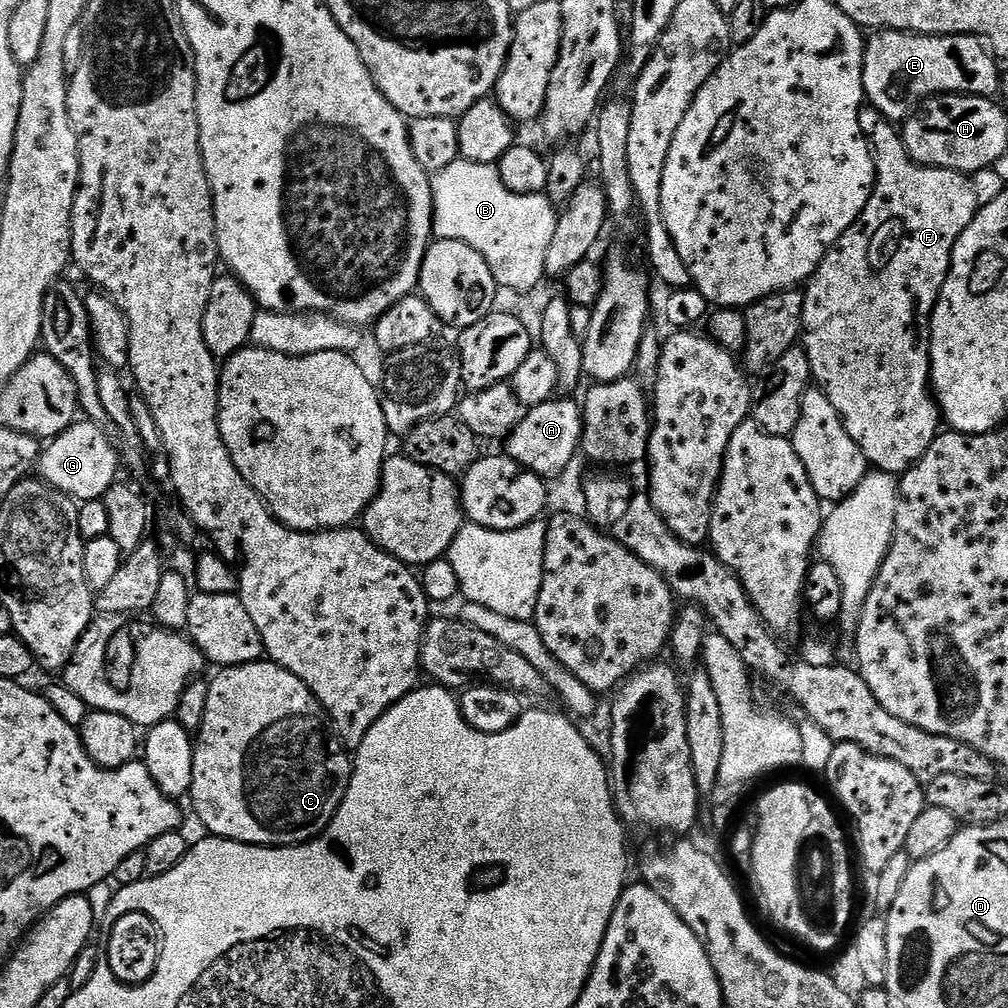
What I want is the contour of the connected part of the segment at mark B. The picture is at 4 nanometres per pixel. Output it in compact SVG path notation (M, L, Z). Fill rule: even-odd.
M459 159L456 163L446 166L446 170L435 173L432 176L432 196L436 199L436 218L434 221L434 232L441 240L457 240L458 242L466 242L466 246L470 246L474 250L478 250L478 254L482 254L482 258L486 258L486 262L490 266L490 270L494 274L497 285L501 289L509 288L512 292L528 292L531 288L536 288L540 284L540 279L545 279L546 273L546 252L550 250L550 240L554 238L556 223L558 221L558 212L547 195L542 196L523 196L522 194L514 194L503 184L503 178L500 176L499 167L496 164L475 164L466 159Z

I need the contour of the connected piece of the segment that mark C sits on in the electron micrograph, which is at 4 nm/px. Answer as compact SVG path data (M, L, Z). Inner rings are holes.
M257 662L254 664L239 664L237 668L225 668L217 671L216 677L211 677L206 698L206 714L202 718L202 726L194 736L194 751L192 754L192 791L190 801L196 816L209 829L211 835L221 836L224 840L237 840L243 844L263 844L265 846L291 846L306 844L321 836L330 826L334 814L340 809L348 784L352 780L353 757L349 749L340 743L340 737L329 727L330 720L320 705L316 695L311 692L300 679L290 670L280 664Z

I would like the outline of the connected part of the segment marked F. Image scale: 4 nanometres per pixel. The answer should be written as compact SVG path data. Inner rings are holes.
M865 106L860 110L860 125L868 138L868 147L872 149L872 161L876 167L876 184L872 187L872 196L866 202L862 214L842 234L837 247L831 248L824 256L824 261L816 267L816 273L807 281L803 289L804 294L804 326L802 329L802 347L808 356L812 367L812 379L815 387L830 398L830 406L838 410L842 418L844 428L854 438L854 442L862 450L862 454L868 459L873 469L893 474L903 474L913 468L922 454L934 441L942 428L942 413L939 404L936 403L933 393L930 391L932 378L932 312L940 297L942 286L948 277L948 271L952 265L952 251L958 242L958 238L970 226L970 222L976 216L978 205L974 198L974 186L971 179L963 172L946 170L945 168L929 168L923 164L917 164L906 150L903 135L894 129L893 121L886 119L877 108Z

